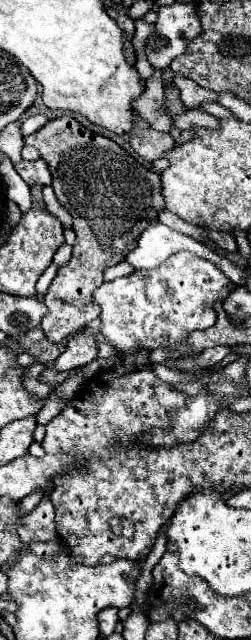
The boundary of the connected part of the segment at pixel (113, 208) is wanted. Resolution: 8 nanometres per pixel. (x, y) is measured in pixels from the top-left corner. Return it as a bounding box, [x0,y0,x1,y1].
[24,116,164,344]

